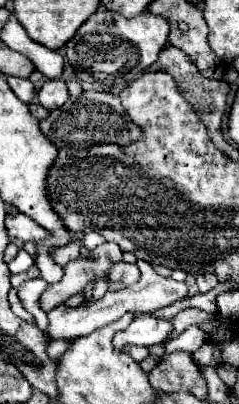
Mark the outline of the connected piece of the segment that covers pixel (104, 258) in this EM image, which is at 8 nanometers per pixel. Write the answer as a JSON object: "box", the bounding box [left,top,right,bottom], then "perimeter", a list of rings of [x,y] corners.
{"box":[40,243,122,311],"perimeter":[[[104,243],[90,251],[90,257],[80,257],[70,261],[64,269],[66,275],[62,281],[48,285],[48,289],[40,297],[40,307],[50,311],[52,307],[64,303],[68,297],[82,293],[88,283],[96,283],[100,279],[108,279],[110,267],[122,261],[122,251],[116,243]]]}

